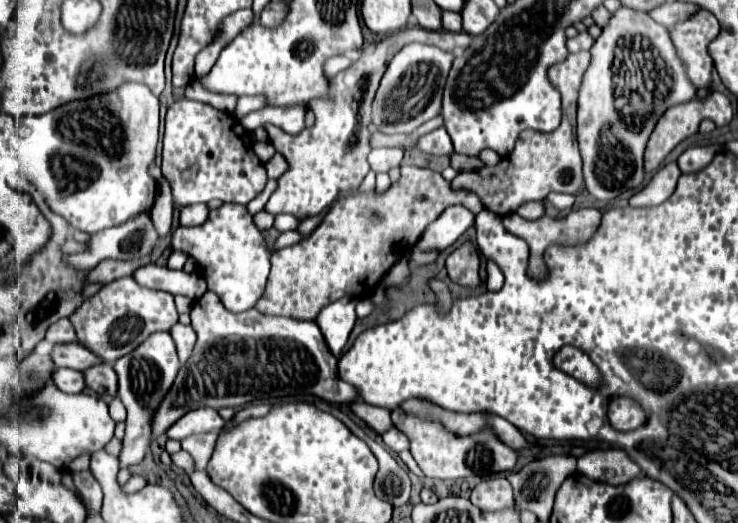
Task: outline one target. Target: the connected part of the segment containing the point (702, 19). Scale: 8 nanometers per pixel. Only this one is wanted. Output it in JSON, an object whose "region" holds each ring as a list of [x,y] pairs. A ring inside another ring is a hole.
{"region":[[[699,9],[689,15],[683,23],[677,23],[669,29],[679,59],[685,63],[687,79],[695,89],[711,87],[713,61],[709,59],[707,45],[717,37],[719,21],[707,9]]]}

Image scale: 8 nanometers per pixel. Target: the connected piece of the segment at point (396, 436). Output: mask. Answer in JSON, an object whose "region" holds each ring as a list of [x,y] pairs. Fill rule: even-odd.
{"region":[[[392,427],[381,435],[383,442],[389,449],[393,449],[395,453],[409,449],[409,441],[396,427]]]}

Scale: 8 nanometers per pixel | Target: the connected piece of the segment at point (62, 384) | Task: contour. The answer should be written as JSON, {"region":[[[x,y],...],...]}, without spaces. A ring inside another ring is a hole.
{"region":[[[55,369],[51,375],[51,381],[63,391],[63,393],[81,393],[85,389],[85,383],[81,379],[79,371],[73,369]]]}

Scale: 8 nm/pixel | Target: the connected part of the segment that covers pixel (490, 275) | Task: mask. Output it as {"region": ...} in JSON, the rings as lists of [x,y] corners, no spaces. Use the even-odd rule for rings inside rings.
{"region":[[[489,261],[487,263],[487,289],[489,291],[499,291],[501,287],[503,287],[503,273],[493,261]]]}

